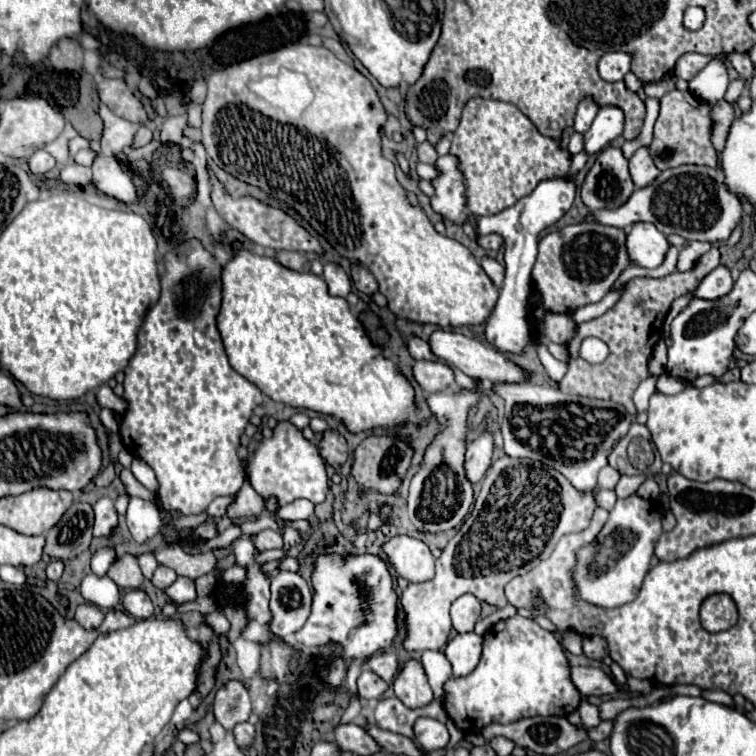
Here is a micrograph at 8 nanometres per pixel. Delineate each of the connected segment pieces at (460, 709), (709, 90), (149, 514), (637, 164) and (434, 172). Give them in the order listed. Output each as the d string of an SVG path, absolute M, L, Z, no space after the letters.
M522 616L494 624L484 634L484 652L476 670L464 678L450 678L444 684L444 710L454 720L456 728L460 728L464 734L478 734L492 722L512 724L530 716L568 716L578 708L578 704L580 694L568 680L568 660L562 652L562 646L548 630Z
M712 60L706 68L702 68L692 80L690 80L690 92L700 98L702 102L716 104L724 98L728 88L728 70L722 62Z
M130 498L126 522L128 522L128 530L130 530L132 538L138 544L152 540L156 536L156 532L160 532L160 528L164 526L158 506L150 500L140 500L140 498Z
M642 146L634 152L634 156L630 158L630 166L632 166L632 180L636 184L636 188L644 188L648 184L652 184L652 180L656 180L656 176L660 174L660 170L656 168L650 148Z
M418 162L416 174L418 174L422 180L430 180L430 182L432 182L434 178L440 176L440 170L438 170L434 164L422 164L422 162Z

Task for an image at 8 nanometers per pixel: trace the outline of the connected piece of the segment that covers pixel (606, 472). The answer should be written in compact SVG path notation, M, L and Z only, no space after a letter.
M606 464L600 474L598 474L598 486L600 488L608 488L608 490L614 490L614 486L618 484L620 480L620 472L614 470L610 464Z

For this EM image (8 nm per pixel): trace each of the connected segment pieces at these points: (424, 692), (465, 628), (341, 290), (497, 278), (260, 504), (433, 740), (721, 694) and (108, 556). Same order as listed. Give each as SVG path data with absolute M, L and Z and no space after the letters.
M410 658L402 664L396 680L394 680L394 694L400 702L408 708L420 708L434 700L432 688L428 684L428 676L420 660Z
M464 594L452 604L450 614L452 614L452 624L456 632L460 634L472 632L476 626L476 620L480 618L480 602L472 594Z
M328 262L328 264L324 266L322 278L324 278L324 282L328 284L330 294L334 294L334 296L346 296L346 294L350 292L350 288L352 288L348 274L346 274L344 268L342 268L340 264L336 264L336 262Z
M482 258L480 266L488 274L488 278L494 282L494 286L500 288L504 284L504 266L502 264L498 264L494 258Z
M246 480L246 484L234 496L234 502L228 506L228 516L230 520L242 520L262 512L264 512L264 500L252 490L252 486Z
M418 718L414 724L414 738L422 748L438 750L438 748L446 748L450 734L446 724L434 718Z
M706 690L706 692L704 692L704 698L710 700L710 702L716 702L716 704L734 708L734 700L732 700L732 696L730 696L728 692L724 692L724 690Z
M102 548L102 550L98 550L94 556L92 556L92 572L96 574L96 576L106 576L106 572L108 572L108 566L114 562L114 552L110 550L110 548Z

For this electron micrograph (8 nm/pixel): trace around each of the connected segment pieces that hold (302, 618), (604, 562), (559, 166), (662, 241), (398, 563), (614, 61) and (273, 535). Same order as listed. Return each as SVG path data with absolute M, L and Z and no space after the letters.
M280 572L278 576L272 578L272 600L270 600L270 608L272 608L272 632L276 632L278 636L288 636L294 634L296 630L302 628L302 624L308 620L310 616L310 604L312 604L312 592L310 592L310 584L296 572Z
M636 494L616 500L610 518L596 540L576 552L576 566L572 568L576 598L600 608L616 608L632 602L640 592L642 580L650 568L654 546L662 534L660 518L662 514L656 502L644 500Z
M468 100L460 126L452 134L450 154L460 160L466 206L474 216L498 214L532 192L540 180L562 176L570 170L570 154L562 152L556 140L542 136L514 104L500 100Z
M632 224L626 230L626 254L628 258L644 268L656 268L662 264L668 242L666 236L656 230L652 224Z
M396 536L384 544L388 562L410 582L424 582L434 576L434 556L430 548L410 536Z
M608 52L598 62L598 72L606 82L622 80L632 66L632 54L626 52Z
M266 529L260 531L258 534L251 536L257 550L271 550L271 549L281 549L283 547L283 538L281 534L277 532Z

